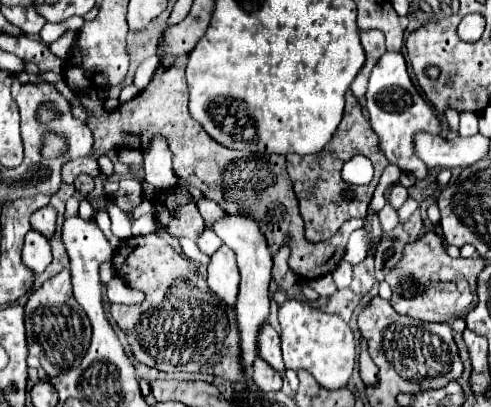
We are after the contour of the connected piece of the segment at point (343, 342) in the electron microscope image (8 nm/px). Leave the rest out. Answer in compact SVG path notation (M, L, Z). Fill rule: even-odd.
M286 299L278 309L278 319L282 327L284 363L288 369L310 371L326 389L340 389L350 381L356 363L356 341L350 325L342 317L320 311L298 299Z

